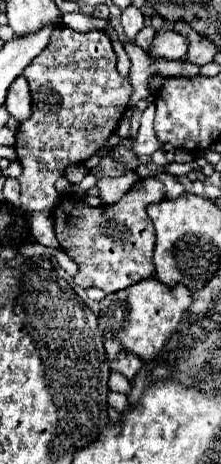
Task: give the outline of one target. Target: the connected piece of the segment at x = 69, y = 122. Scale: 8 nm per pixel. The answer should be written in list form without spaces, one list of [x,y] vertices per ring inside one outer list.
[[[55,26],[49,46],[25,68],[25,80],[29,82],[31,98],[33,98],[33,114],[29,120],[19,124],[17,130],[17,158],[23,166],[21,176],[17,178],[21,188],[21,204],[25,210],[35,212],[51,212],[57,202],[59,194],[55,192],[55,180],[63,174],[65,166],[81,164],[83,160],[91,158],[99,150],[105,148],[105,142],[111,134],[115,134],[119,120],[123,118],[129,98],[131,98],[131,82],[129,78],[121,76],[115,68],[115,52],[111,48],[111,40],[107,32],[93,30],[93,32],[75,32],[67,26]]]

